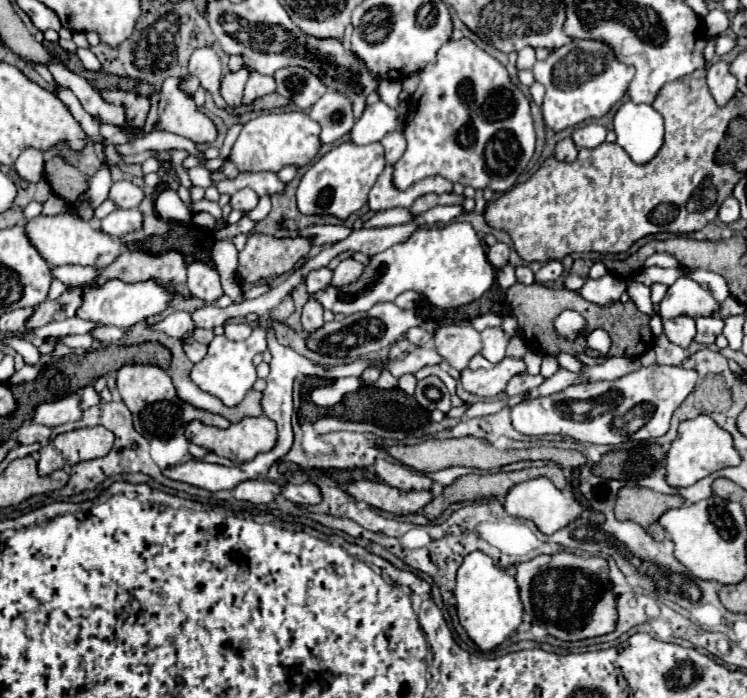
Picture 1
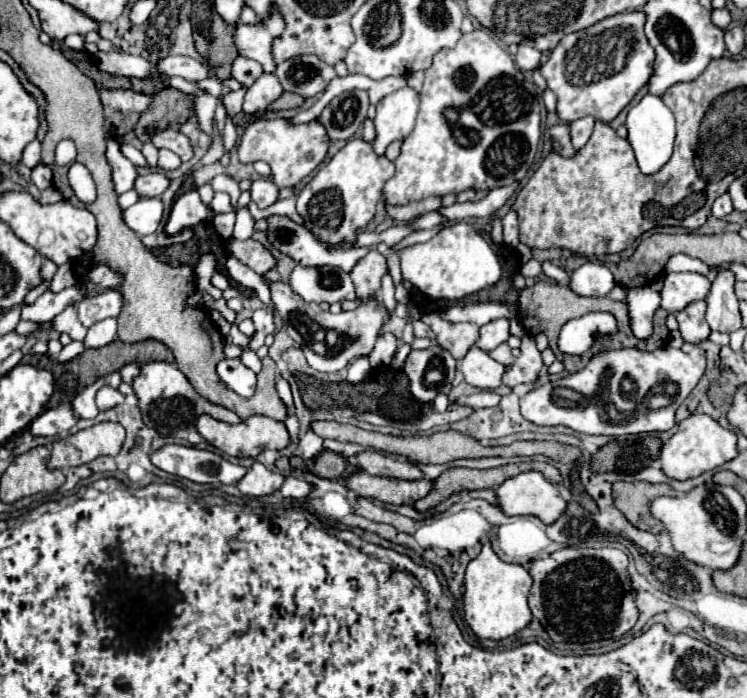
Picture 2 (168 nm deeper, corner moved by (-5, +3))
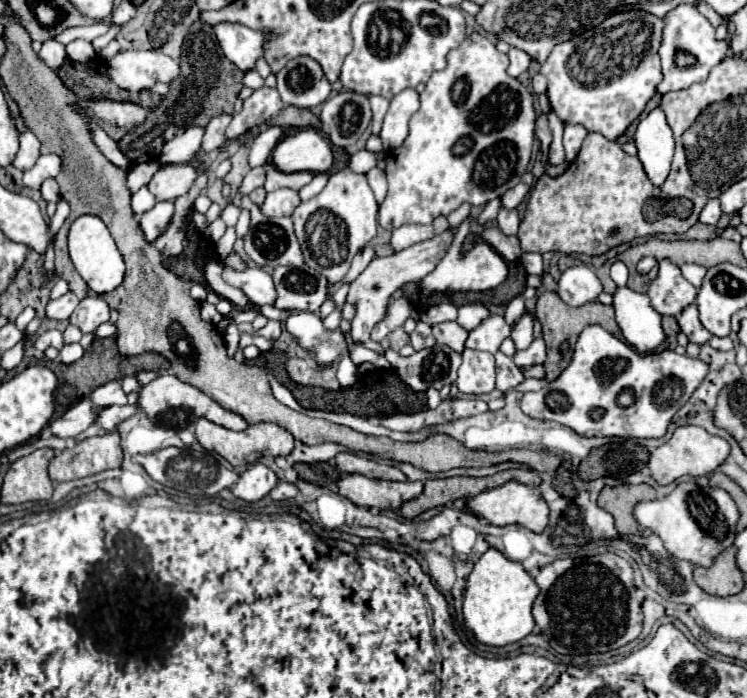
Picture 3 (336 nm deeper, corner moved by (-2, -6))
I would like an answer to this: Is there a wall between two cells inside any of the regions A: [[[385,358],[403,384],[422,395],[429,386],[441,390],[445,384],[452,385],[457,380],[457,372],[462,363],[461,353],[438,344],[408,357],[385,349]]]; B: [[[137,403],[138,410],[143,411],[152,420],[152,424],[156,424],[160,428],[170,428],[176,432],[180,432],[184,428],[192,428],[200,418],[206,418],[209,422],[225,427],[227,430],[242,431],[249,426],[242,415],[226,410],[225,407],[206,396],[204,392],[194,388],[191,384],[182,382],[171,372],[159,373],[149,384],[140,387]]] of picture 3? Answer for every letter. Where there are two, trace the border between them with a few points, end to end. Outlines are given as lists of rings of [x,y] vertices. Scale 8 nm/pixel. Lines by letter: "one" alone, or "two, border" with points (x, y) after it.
A: one
B: one

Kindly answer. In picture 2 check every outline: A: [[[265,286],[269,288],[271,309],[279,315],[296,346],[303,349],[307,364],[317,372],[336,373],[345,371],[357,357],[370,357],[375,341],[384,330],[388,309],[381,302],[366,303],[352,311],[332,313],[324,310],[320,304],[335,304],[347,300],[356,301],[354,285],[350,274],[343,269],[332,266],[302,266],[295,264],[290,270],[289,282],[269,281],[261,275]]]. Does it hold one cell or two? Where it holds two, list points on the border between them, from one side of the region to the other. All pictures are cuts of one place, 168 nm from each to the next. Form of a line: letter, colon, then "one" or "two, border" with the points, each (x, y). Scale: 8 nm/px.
A: two, border (288, 282), (292, 290), (302, 300), (319, 304)

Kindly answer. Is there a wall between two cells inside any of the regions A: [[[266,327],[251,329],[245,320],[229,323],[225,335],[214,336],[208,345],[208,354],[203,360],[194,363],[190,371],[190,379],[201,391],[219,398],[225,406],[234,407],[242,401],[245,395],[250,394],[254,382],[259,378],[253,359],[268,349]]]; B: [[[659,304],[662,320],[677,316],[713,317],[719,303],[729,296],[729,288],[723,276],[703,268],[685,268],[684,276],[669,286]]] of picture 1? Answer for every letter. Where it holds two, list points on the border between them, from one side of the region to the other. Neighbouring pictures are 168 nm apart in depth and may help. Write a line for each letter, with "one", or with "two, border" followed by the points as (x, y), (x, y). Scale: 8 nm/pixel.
A: two, border (252, 329), (244, 339), (240, 340), (229, 339), (224, 335)
B: two, border (684, 276), (703, 285), (718, 303)

